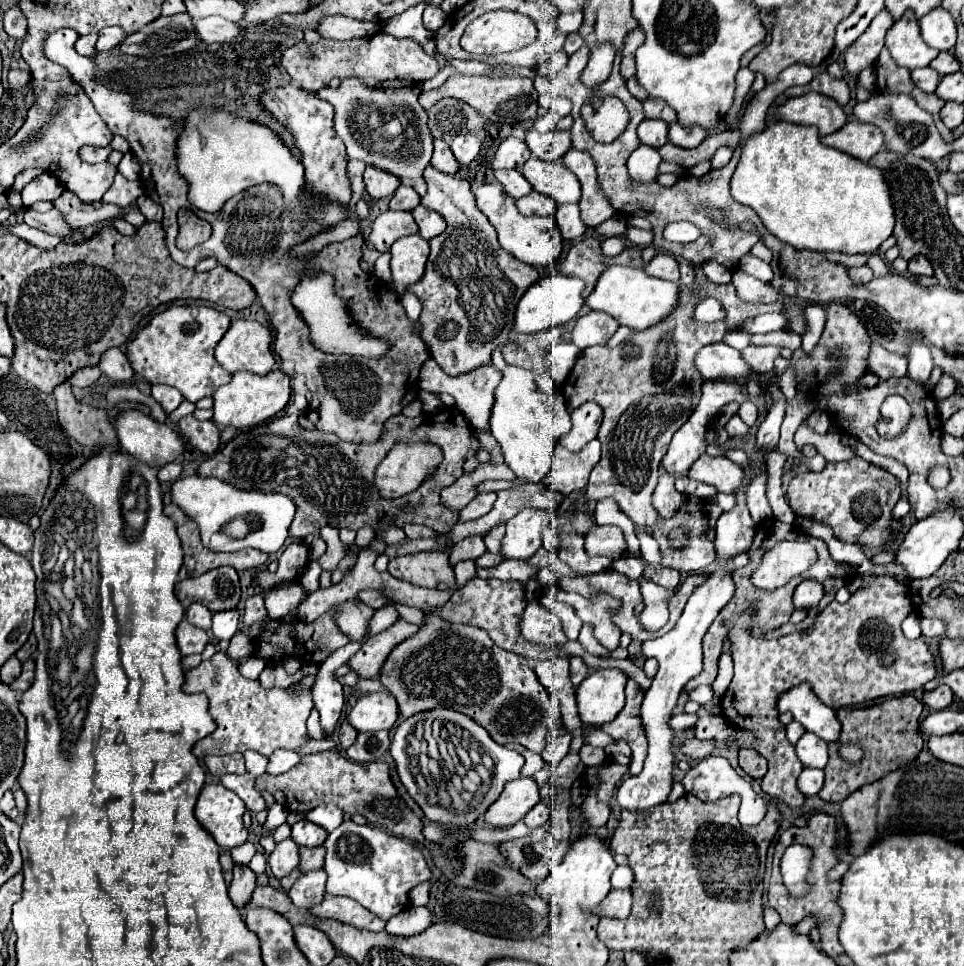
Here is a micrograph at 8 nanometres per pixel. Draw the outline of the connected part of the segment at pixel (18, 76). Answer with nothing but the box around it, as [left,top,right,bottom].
[8,70,30,90]

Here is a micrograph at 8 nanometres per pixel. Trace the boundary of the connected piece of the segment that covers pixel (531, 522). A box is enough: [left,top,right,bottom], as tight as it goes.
[500,508,546,560]

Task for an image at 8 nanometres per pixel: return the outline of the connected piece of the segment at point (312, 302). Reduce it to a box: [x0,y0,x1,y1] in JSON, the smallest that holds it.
[292,274,388,358]

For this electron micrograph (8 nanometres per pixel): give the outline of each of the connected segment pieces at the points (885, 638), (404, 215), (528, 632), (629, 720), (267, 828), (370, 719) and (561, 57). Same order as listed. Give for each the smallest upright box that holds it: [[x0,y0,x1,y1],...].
[[722,574,936,806],[368,210,418,252],[518,602,568,646],[582,678,646,776],[262,802,288,832],[348,692,398,732],[542,50,568,76]]

